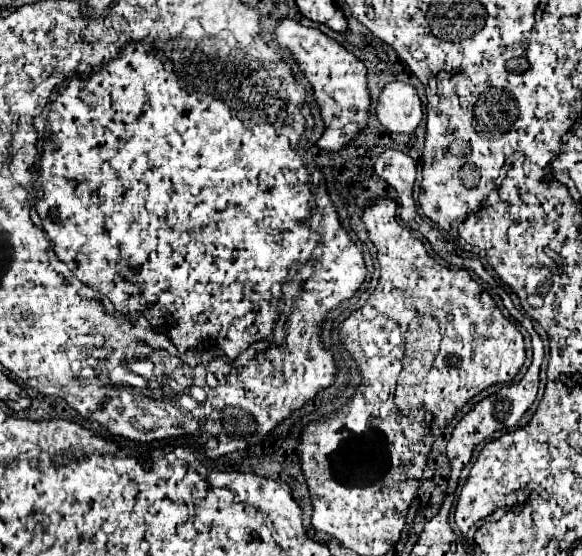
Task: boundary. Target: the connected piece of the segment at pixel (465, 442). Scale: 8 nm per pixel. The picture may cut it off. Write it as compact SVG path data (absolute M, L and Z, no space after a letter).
M494 288L496 290L496 294L502 298L502 302L504 302L504 306L506 306L506 310L510 312L510 314L514 314L514 318L530 332L530 336L532 336L532 348L534 348L534 354L532 354L532 364L530 364L530 368L528 368L528 372L526 372L526 376L518 382L518 384L506 384L506 386L502 386L496 394L492 394L492 396L488 396L488 398L484 398L482 402L478 402L460 422L458 422L458 426L454 428L454 432L452 432L452 436L450 436L450 440L448 440L448 456L450 456L450 464L452 464L452 478L450 478L450 494L454 494L454 490L456 490L456 484L458 484L458 476L460 476L460 472L462 472L462 468L470 462L470 458L472 458L472 448L476 446L476 444L480 444L480 442L484 442L486 438L490 438L494 432L498 432L498 430L508 430L508 428L514 428L516 424L518 424L518 420L526 414L526 410L532 406L532 402L536 400L536 392L538 392L538 374L540 374L540 364L542 364L542 358L544 358L544 346L542 346L542 338L538 336L538 332L534 330L534 326L532 326L532 322L528 320L528 318L522 318L520 316L520 312L514 308L514 304L512 304L512 300L510 300L510 296L506 294L506 290L504 288Z

